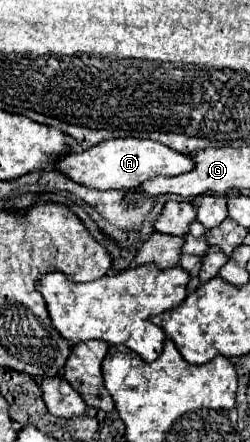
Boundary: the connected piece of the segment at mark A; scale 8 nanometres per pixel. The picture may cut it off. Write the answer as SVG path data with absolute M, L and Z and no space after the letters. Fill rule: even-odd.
M109 139L105 143L99 143L91 149L85 149L81 153L71 153L65 155L57 161L55 169L59 169L61 173L69 175L73 181L93 187L93 189L135 189L137 185L165 175L165 177L173 177L173 175L181 175L187 173L195 167L195 161L191 159L191 155L179 153L167 145L161 145L157 141L149 141L149 139Z

